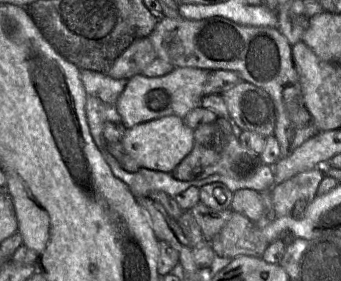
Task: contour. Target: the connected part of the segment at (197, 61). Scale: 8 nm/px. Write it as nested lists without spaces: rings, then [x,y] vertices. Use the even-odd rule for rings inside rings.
[[[161,16],[148,38],[157,57],[175,67],[192,67],[208,71],[231,70],[236,72],[242,81],[265,90],[271,97],[276,111],[273,135],[279,143],[280,158],[287,157],[318,133],[312,118],[304,127],[295,127],[288,117],[283,102],[283,91],[286,87],[297,84],[298,74],[294,68],[292,46],[278,28],[240,25],[224,17],[190,20],[182,16]]]

